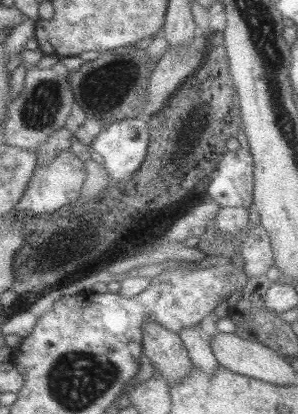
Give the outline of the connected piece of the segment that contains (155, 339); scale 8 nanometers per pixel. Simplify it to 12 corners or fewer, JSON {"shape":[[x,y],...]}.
{"shape":[[144,321],[144,355],[168,385],[194,366],[179,333]]}

